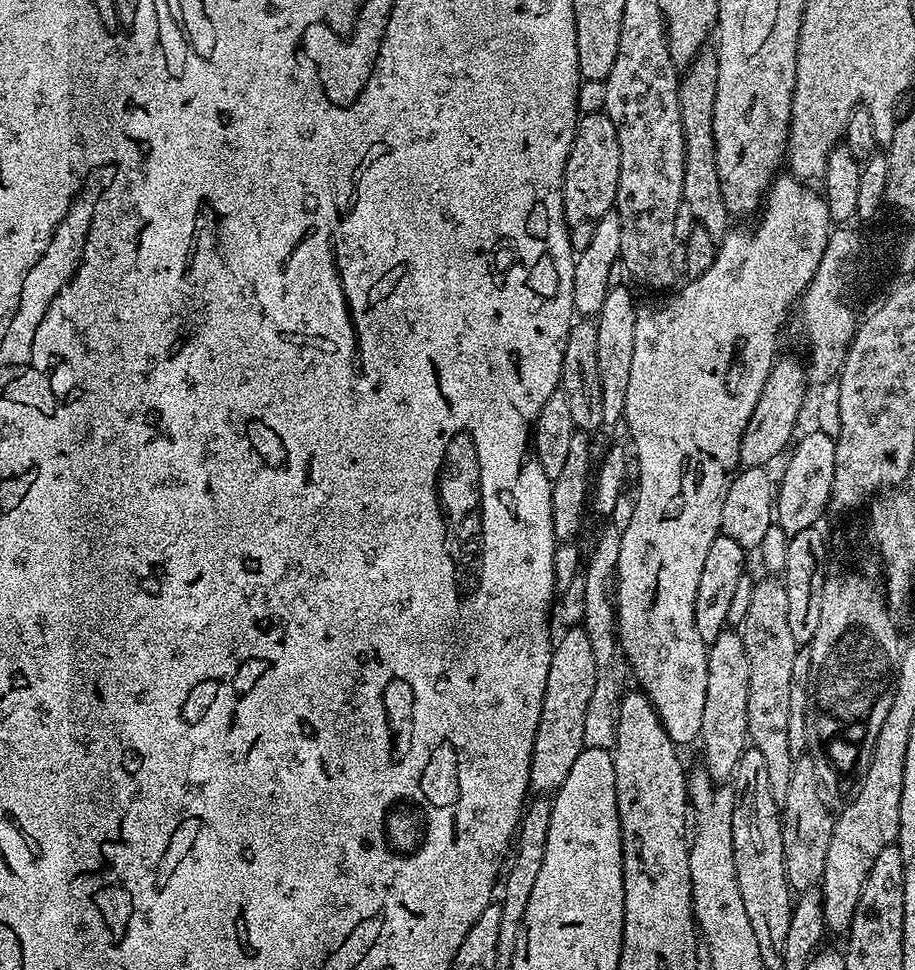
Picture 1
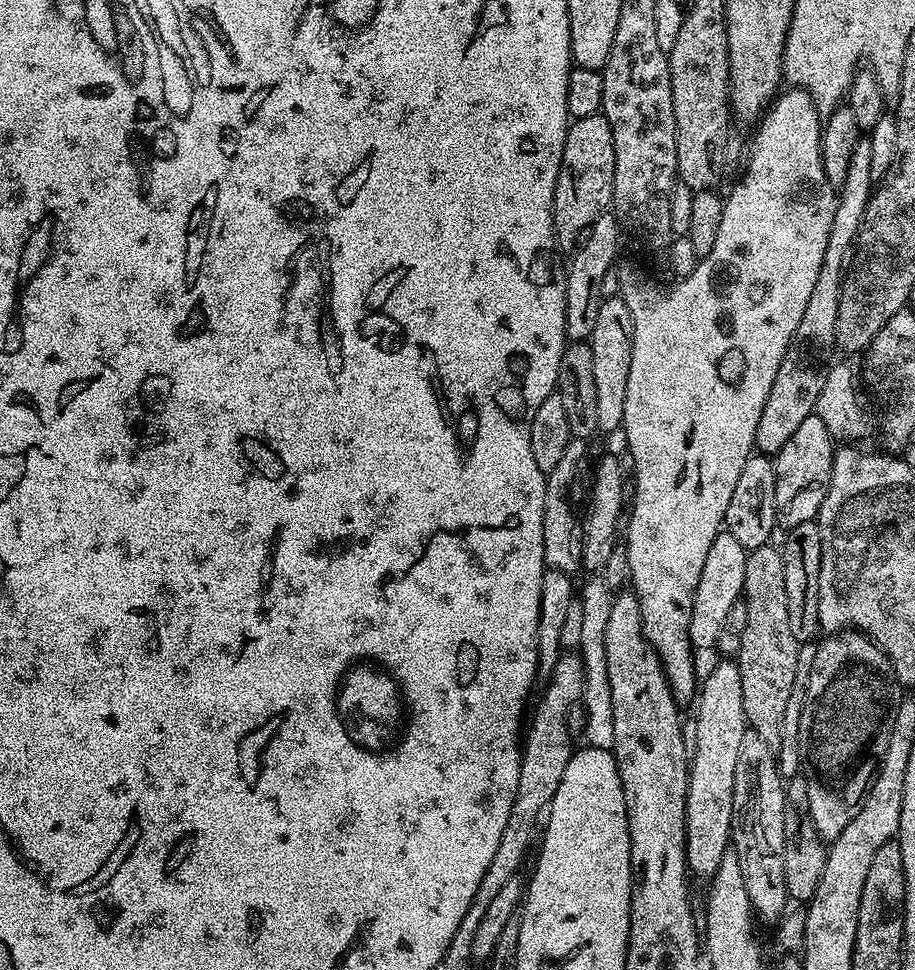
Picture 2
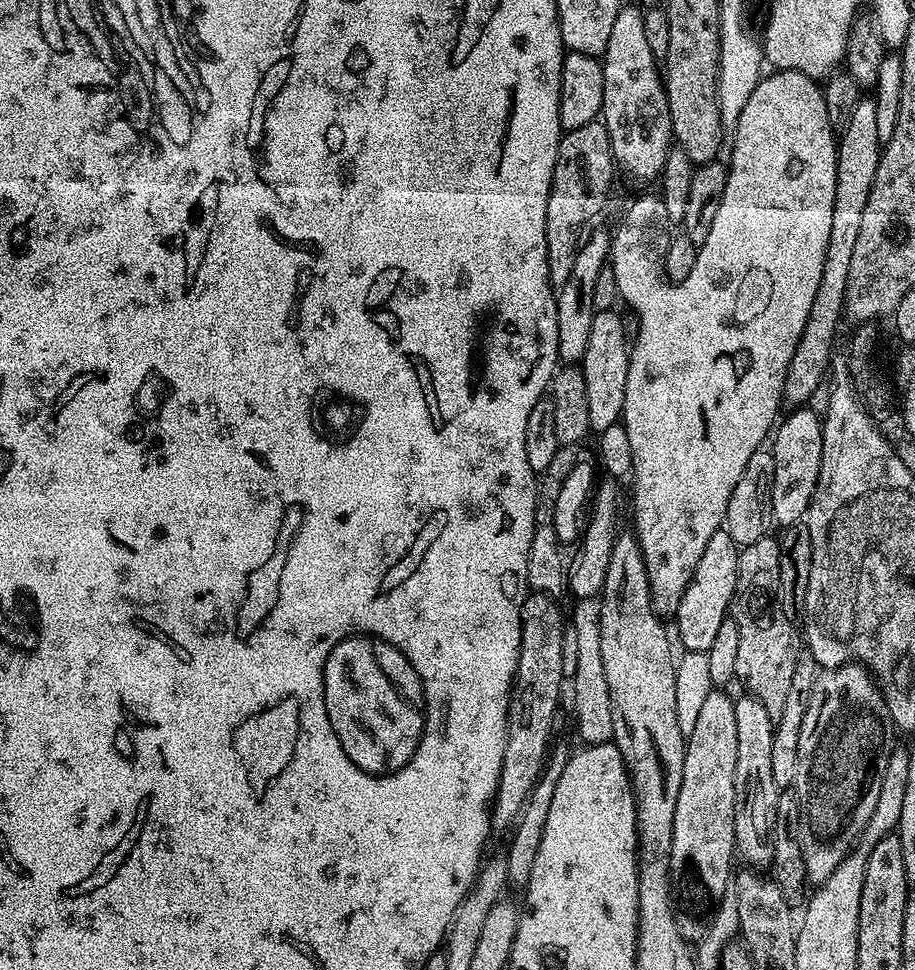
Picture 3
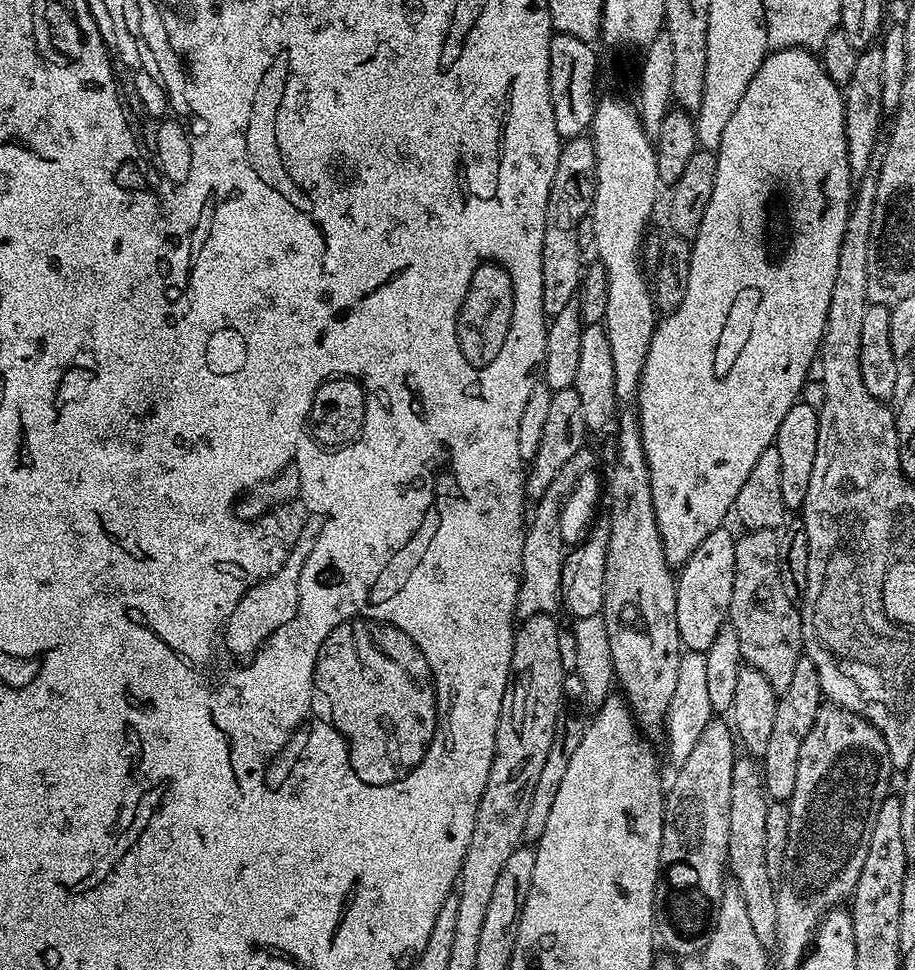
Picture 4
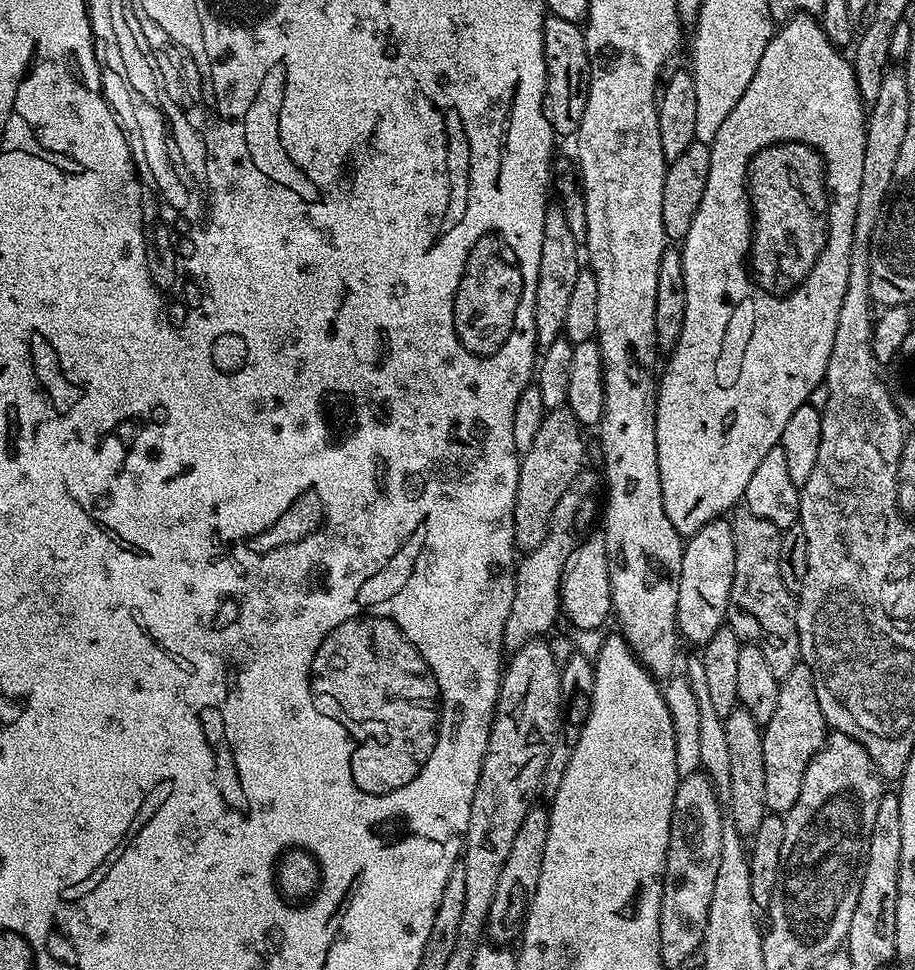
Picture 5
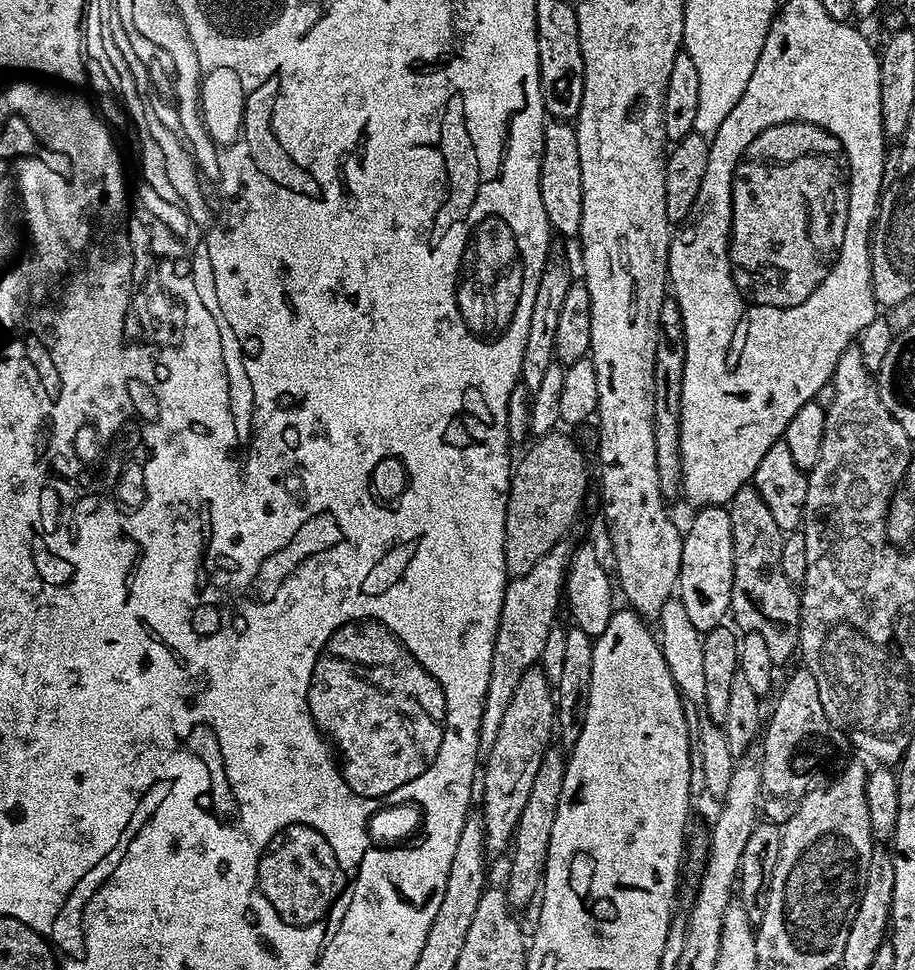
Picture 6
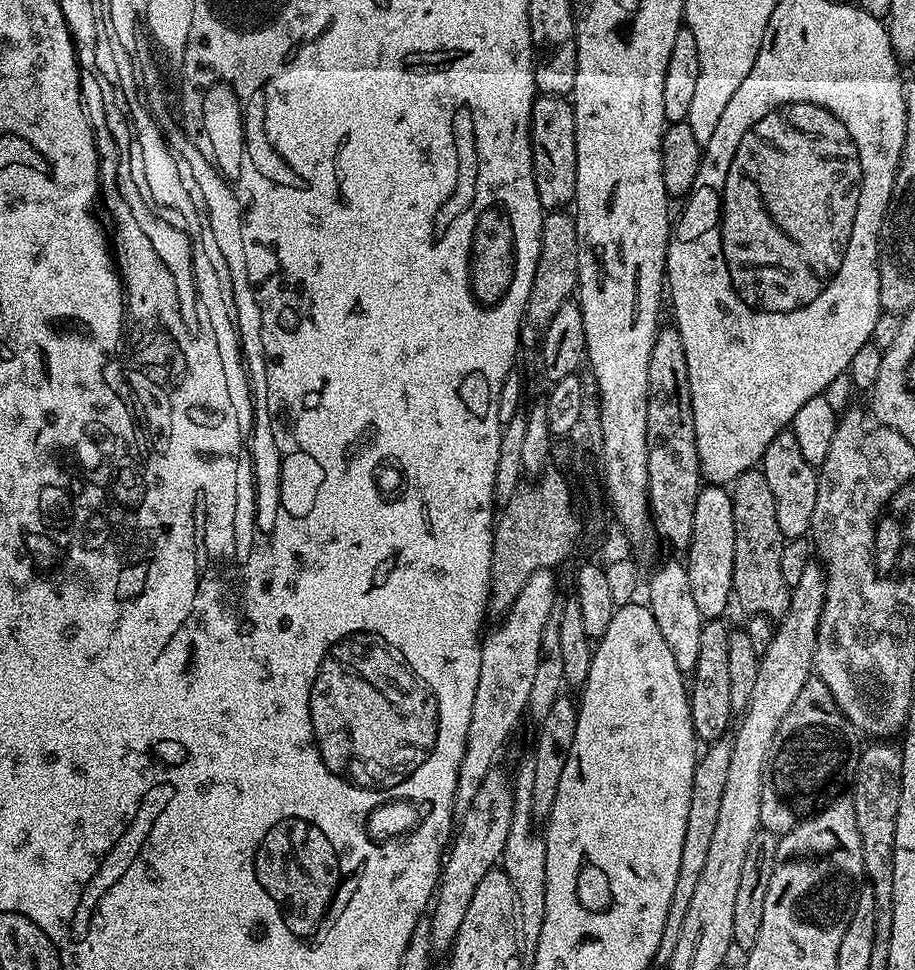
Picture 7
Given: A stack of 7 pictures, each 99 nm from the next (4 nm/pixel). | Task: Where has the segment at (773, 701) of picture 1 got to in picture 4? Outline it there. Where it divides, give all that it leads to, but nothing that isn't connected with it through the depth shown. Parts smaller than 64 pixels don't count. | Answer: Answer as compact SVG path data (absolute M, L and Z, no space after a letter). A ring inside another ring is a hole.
M771 528L745 531L737 535L734 546L734 570L734 594L730 594L728 620L734 626L734 630L738 630L741 657L746 661L747 667L757 668L762 678L766 678L766 682L770 682L770 686L774 686L774 690L779 694L786 690L786 686L790 686L790 681L794 678L794 666L804 647L800 613L793 600L786 598L786 590L782 586L779 535Z

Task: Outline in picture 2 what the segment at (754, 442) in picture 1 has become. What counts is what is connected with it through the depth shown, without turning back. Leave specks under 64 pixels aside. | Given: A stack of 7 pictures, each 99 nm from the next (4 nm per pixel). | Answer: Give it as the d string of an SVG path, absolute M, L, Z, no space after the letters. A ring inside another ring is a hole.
M862 138L854 146L850 167L846 169L846 182L838 186L834 222L830 222L830 238L826 246L826 254L822 258L822 270L818 274L818 282L814 282L810 302L806 302L806 311L802 313L802 322L798 322L798 330L794 330L792 347L782 358L782 366L778 366L778 374L774 374L774 386L770 386L770 398L766 398L766 406L762 406L762 418L758 418L756 448L761 453L780 452L782 446L786 446L787 440L794 435L794 430L798 430L798 425L815 413L818 394L822 394L824 389L836 343L834 322L838 318L838 298L846 275L844 255L847 254L851 244L853 247L857 243L860 223L866 214L866 206L870 202L873 191L874 181L870 174L870 142L867 138Z

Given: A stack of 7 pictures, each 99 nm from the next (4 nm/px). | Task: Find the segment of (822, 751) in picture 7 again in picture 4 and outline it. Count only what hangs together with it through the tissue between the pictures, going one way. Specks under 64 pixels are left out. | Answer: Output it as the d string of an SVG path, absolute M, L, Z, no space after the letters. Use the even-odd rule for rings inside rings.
M806 654L800 655L794 666L794 678L784 692L779 693L774 714L774 726L770 733L770 743L766 746L766 754L762 758L764 774L764 791L769 801L787 802L794 794L794 778L798 778L798 754L802 750L802 742L806 742L806 734L814 726L814 718L818 718L818 710L822 703L824 691L818 678L818 666Z

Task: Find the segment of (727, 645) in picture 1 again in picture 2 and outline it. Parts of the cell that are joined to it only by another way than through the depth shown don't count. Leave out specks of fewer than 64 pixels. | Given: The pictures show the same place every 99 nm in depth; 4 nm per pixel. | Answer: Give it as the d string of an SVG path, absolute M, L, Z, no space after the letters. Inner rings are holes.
M724 658L719 661L721 664L716 664L708 672L708 677L703 677L702 683L698 688L698 703L695 705L696 717L694 723L696 725L696 734L694 747L690 752L690 767L688 770L688 793L686 794L686 806L684 807L684 859L688 861L688 872L691 879L704 880L703 882L711 881L712 876L718 870L718 866L722 862L724 853L729 851L730 837L732 834L732 807L734 806L734 770L738 770L738 749L742 747L742 738L746 731L746 721L744 719L744 711L742 710L742 674L740 673L739 663L733 662L731 659Z

